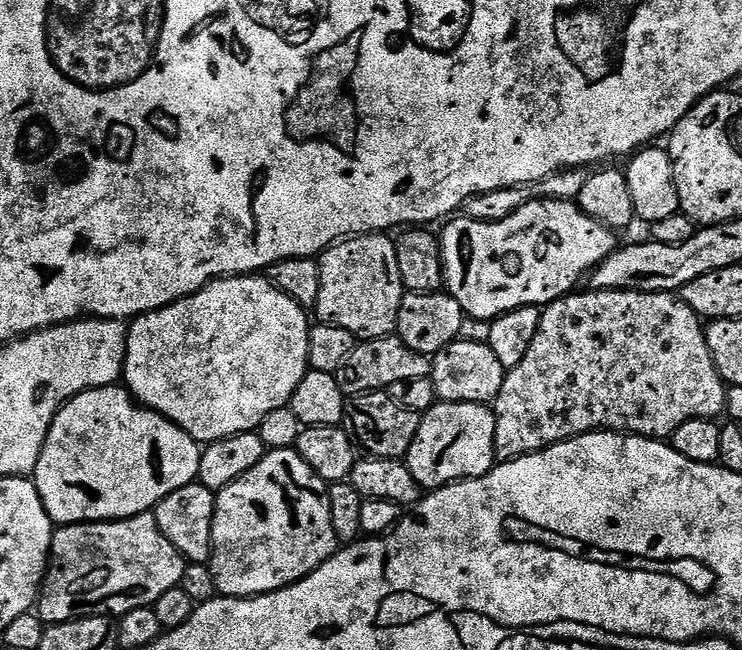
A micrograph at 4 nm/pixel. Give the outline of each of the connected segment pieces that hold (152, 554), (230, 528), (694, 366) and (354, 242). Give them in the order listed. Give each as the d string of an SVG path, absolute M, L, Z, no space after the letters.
M143 512L137 516L131 516L125 520L106 520L103 522L93 522L91 524L65 524L57 527L52 533L52 551L48 558L48 571L44 573L44 582L40 585L40 594L38 597L38 615L44 619L45 625L61 624L67 620L77 620L79 616L111 616L119 618L127 614L130 610L139 608L150 608L166 594L166 590L179 588L186 561L181 552L174 550L170 538L166 538L158 530L158 522L152 512Z
M274 448L265 451L262 462L246 474L242 474L230 486L219 489L214 514L212 535L212 559L216 590L222 596L265 596L306 578L322 562L338 551L334 534L334 522L330 522L329 481L314 471L302 459L295 448Z
M587 290L573 291L571 294L555 300L540 313L538 334L534 334L534 342L530 342L530 350L526 350L526 358L518 362L518 366L507 369L502 390L496 395L494 411L496 414L496 459L503 462L514 460L517 456L529 456L532 452L542 452L552 444L569 440L571 436L581 436L593 430L622 432L634 436L649 438L671 438L674 430L682 426L682 422L690 422L694 418L711 420L724 412L724 394L726 385L714 366L714 358L710 354L710 346L704 337L706 328L702 317L679 295L670 292L635 292L634 290Z
M369 232L349 236L331 248L325 248L319 257L322 270L322 291L314 316L319 323L342 326L360 340L391 336L396 331L398 310L406 291L402 274L398 274L396 241L383 232Z

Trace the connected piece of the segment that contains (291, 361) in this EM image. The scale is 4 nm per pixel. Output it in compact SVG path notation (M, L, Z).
M249 274L246 276L223 276L221 280L212 280L206 287L200 288L193 296L187 296L181 300L175 300L170 306L165 308L159 308L153 312L144 312L142 315L135 317L128 324L128 345L126 346L126 358L124 359L124 374L122 377L123 383L126 385L129 392L136 397L139 403L143 404L144 407L152 409L152 411L162 414L170 422L177 424L179 428L186 434L190 434L190 438L194 438L196 443L201 446L207 446L218 442L222 438L230 438L234 434L242 434L243 432L255 432L260 427L262 418L266 418L266 414L272 413L274 410L279 408L286 408L291 405L292 395L294 390L298 390L298 382L302 382L302 378L309 372L308 366L308 329L310 327L310 316L309 313L301 306L298 302L294 302L294 298L290 298L286 294L282 294L282 290L275 288L272 283L260 274Z

